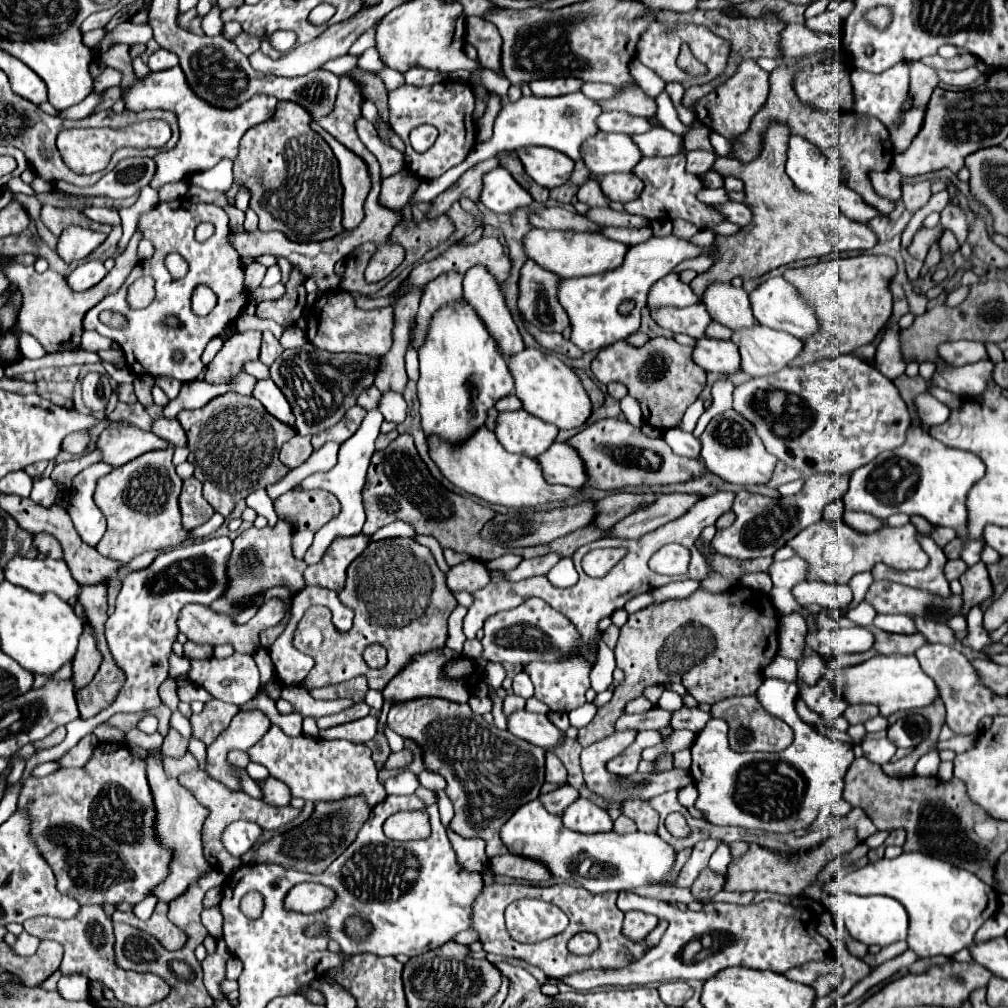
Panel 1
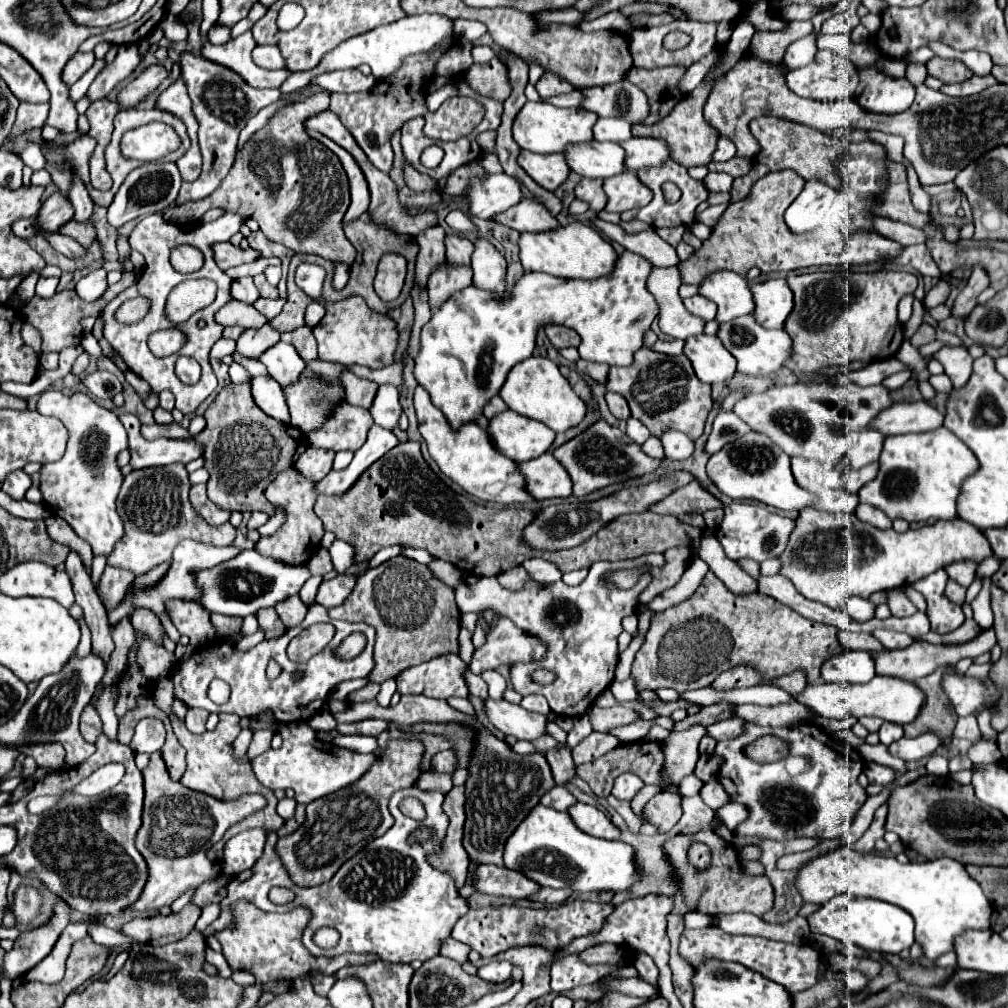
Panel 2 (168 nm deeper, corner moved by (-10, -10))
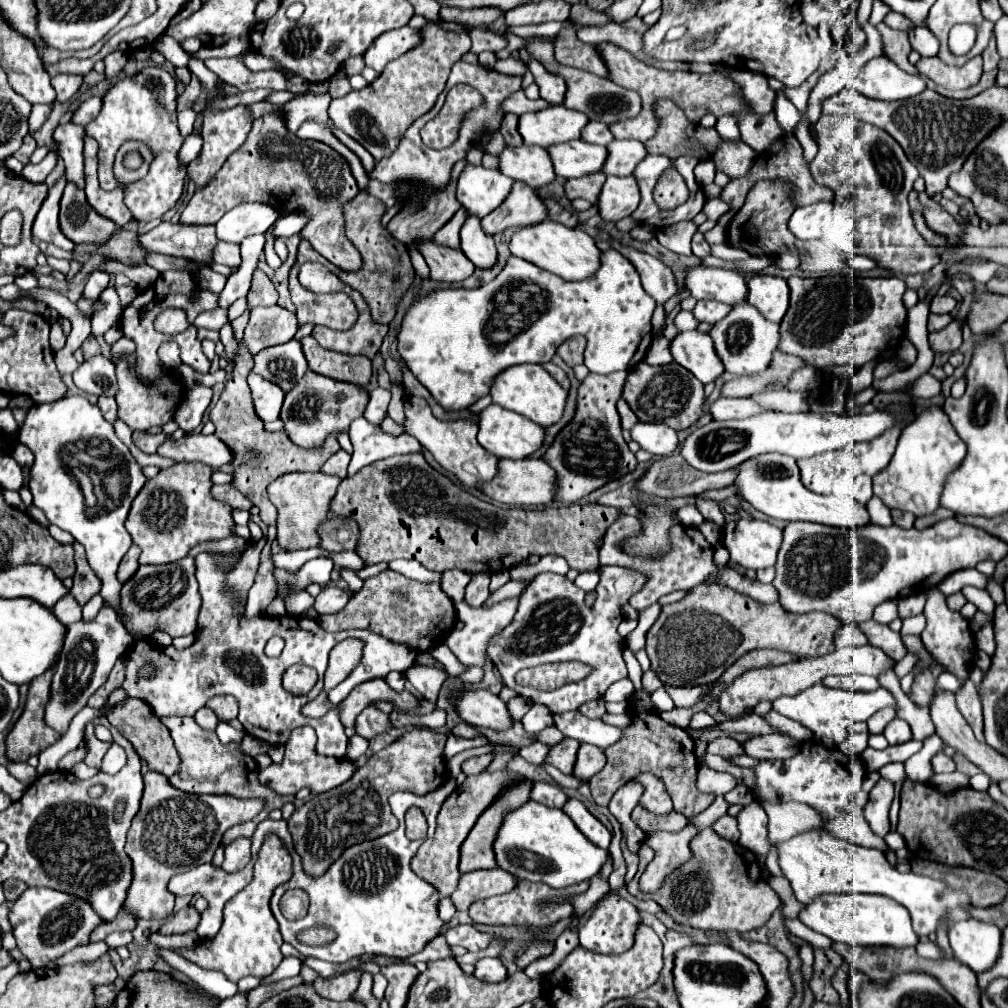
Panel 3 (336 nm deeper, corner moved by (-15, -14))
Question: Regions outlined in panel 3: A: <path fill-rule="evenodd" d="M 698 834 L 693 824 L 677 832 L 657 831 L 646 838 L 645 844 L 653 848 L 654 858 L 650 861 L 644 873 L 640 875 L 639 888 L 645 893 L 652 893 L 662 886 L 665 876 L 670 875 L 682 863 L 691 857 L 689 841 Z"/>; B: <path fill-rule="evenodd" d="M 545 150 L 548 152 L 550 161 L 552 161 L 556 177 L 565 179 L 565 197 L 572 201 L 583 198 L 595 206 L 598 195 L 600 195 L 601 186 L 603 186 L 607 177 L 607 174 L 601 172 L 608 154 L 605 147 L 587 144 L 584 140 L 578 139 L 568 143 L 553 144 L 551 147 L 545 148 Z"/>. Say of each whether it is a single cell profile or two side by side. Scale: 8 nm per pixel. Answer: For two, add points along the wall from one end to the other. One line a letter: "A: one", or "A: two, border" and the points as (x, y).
A: one
B: two, border (600, 171), (593, 171), (588, 175), (569, 178), (565, 181)

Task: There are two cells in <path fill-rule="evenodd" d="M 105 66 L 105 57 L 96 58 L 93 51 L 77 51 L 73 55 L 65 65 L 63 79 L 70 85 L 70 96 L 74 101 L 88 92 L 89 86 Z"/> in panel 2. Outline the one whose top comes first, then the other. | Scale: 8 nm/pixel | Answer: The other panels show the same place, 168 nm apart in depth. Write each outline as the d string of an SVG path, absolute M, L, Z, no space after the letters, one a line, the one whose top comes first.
M77 51L73 58L67 62L63 72L63 79L68 85L75 84L81 76L94 64L96 57L92 52Z
M105 57L96 58L96 60L94 60L94 64L86 70L83 76L81 76L75 84L70 85L70 96L74 101L79 100L88 92L89 86L91 86L95 77L97 77L99 72L101 72L105 66Z

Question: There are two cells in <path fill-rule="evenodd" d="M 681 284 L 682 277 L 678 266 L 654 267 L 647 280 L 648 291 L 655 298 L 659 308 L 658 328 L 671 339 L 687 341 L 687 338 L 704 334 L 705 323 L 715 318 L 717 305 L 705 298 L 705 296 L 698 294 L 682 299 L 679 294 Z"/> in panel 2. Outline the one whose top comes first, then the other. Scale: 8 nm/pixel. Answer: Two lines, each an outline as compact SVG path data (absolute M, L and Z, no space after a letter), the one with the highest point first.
M678 266L654 267L648 276L647 288L658 304L658 328L671 339L704 334L706 321L687 311L679 294L682 277Z
M695 294L682 299L683 305L687 308L687 311L698 318L703 318L705 321L713 320L717 313L717 305L705 296Z

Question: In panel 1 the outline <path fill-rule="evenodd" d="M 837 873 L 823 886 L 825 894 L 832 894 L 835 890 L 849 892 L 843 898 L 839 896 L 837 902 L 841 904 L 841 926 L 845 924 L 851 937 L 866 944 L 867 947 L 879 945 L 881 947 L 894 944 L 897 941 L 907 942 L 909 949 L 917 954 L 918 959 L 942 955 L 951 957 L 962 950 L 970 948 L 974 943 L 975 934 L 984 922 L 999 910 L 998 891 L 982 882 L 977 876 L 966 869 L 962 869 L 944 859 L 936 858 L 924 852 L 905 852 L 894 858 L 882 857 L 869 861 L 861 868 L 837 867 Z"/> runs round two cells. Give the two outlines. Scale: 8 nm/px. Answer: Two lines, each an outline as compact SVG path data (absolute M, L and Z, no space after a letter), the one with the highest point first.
M905 852L894 858L882 857L879 860L869 861L861 868L841 868L837 867L837 873L832 876L829 882L823 886L825 894L832 894L835 890L843 890L850 894L862 896L885 895L890 896L904 906L908 914L908 933L906 942L909 949L917 954L918 959L930 958L942 955L951 957L962 950L970 948L974 943L975 934L980 930L984 922L991 918L999 910L998 891L982 882L977 876L971 874L966 869L962 869L944 859L936 858L924 852Z
M845 894L843 898L839 896L837 902L841 904L841 912L843 915L840 916L841 926L845 924L847 932L851 934L851 937L859 942L866 944L867 947L874 945L879 945L881 947L887 946L889 944L894 944L897 941L905 941L908 933L908 914L905 911L904 906L890 898L890 896L885 895L868 895L862 896L858 894Z

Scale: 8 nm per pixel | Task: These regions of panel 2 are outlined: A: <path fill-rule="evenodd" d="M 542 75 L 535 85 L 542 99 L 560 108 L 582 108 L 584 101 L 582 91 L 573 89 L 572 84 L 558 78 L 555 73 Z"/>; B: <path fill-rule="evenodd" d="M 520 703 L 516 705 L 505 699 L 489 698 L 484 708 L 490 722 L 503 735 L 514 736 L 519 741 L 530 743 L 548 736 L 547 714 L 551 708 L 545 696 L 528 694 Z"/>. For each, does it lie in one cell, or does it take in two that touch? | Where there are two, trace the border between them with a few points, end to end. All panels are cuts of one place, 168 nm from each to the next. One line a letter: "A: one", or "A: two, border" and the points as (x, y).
A: two, border (574, 89), (568, 93), (552, 95), (545, 100)
B: two, border (520, 705), (528, 710), (546, 715)

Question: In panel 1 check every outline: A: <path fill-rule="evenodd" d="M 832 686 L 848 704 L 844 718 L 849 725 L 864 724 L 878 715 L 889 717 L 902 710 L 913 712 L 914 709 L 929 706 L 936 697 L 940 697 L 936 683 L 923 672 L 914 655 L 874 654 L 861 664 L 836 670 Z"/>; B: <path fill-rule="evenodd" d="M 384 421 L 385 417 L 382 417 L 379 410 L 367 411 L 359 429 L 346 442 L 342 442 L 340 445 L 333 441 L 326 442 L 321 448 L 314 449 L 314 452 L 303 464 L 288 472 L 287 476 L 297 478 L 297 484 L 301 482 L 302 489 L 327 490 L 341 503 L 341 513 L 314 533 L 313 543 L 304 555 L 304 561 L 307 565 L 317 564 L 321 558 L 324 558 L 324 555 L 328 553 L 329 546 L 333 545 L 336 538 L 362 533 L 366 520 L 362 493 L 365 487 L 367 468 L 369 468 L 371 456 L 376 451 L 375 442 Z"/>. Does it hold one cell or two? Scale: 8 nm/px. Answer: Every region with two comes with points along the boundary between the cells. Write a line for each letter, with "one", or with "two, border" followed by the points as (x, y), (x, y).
A: two, border (848, 705), (870, 703), (878, 709), (880, 714)
B: two, border (340, 445), (336, 463), (332, 467), (325, 471), (310, 473), (301, 482)

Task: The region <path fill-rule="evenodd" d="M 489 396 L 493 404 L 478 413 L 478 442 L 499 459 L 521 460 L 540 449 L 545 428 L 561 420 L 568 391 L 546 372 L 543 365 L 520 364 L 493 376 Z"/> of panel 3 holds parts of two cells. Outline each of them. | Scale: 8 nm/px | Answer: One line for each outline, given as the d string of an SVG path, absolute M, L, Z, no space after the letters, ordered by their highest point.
M520 364L506 368L493 376L490 397L493 403L521 414L544 429L561 420L565 410L568 391L564 390L548 372L539 364Z
M496 403L490 404L478 413L479 430L477 439L486 451L492 453L499 459L521 460L530 457L536 450L540 449L545 438L545 429L536 422L512 412L505 410Z

